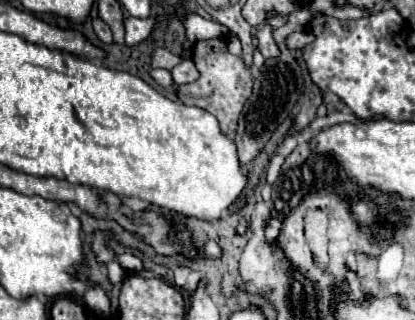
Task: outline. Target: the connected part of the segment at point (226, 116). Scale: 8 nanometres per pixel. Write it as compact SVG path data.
M215 38L215 40L197 40L193 46L193 64L199 70L199 78L191 84L183 84L177 88L177 98L187 106L197 106L207 110L219 120L221 132L225 136L235 134L237 120L243 110L243 104L251 96L253 88L253 72L249 66L245 66L243 58L233 56L227 48L227 38Z

